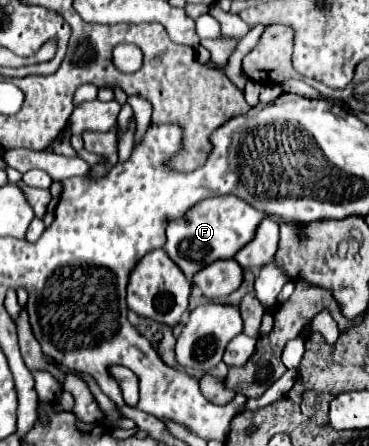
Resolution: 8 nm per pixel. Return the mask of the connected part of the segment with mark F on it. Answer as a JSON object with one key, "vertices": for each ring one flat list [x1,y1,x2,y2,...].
{"vertices":[[217,195,199,201,195,207,185,211,183,217,177,221,171,221,167,227,167,243,165,251,167,255,179,265,179,269,185,273,187,279,191,279,199,269,205,265,219,261,219,259,233,259,235,251,245,247,257,233,257,227,263,219,273,219,277,225,295,225,299,227,299,221,287,221,281,217,273,217,267,213,261,213,253,209,251,205,243,203,235,195]]}

